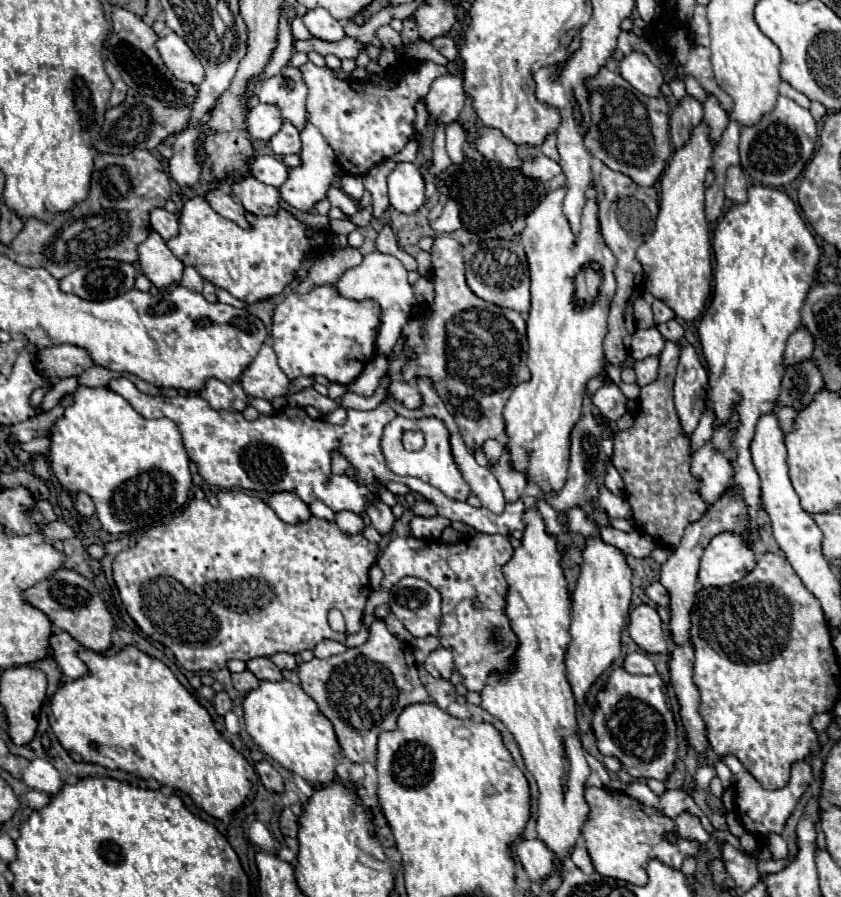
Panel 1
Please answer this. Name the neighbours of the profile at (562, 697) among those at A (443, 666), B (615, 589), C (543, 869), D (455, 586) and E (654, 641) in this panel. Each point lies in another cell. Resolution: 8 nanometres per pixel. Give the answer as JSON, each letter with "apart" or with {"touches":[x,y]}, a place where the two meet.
{"A":"apart","B":{"touches":[567,677]},"C":{"touches":[549,849]},"D":{"touches":[510,624]},"E":"apart"}

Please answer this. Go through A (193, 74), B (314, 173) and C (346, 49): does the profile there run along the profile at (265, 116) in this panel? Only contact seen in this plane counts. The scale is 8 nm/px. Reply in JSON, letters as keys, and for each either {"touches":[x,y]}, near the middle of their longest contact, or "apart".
{"A":"apart","B":"apart","C":"apart"}

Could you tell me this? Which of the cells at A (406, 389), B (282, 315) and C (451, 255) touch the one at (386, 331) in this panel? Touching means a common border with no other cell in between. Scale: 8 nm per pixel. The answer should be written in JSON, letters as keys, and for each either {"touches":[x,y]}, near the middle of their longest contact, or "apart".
{"A":"apart","B":{"touches":[360,300]},"C":{"touches":[407,323]}}

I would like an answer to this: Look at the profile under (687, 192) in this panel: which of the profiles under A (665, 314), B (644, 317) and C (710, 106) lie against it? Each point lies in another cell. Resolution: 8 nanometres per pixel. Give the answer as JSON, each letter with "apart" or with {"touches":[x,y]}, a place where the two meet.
{"A":{"touches":[668,305]},"B":{"touches":[650,292]},"C":{"touches":[708,133]}}

